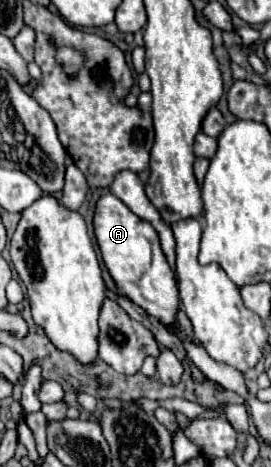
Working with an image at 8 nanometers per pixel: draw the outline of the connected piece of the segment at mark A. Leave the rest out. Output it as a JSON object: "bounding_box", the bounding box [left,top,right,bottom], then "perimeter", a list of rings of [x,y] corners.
{"bounding_box":[94,194,180,332],"perimeter":[[[104,194],[96,204],[94,234],[100,246],[102,260],[112,280],[116,282],[118,290],[134,304],[144,308],[150,316],[166,324],[172,332],[176,332],[178,328],[176,314],[180,310],[178,286],[176,286],[174,270],[170,268],[162,252],[158,232],[152,228],[152,224],[130,212],[130,208],[114,194]]]}

